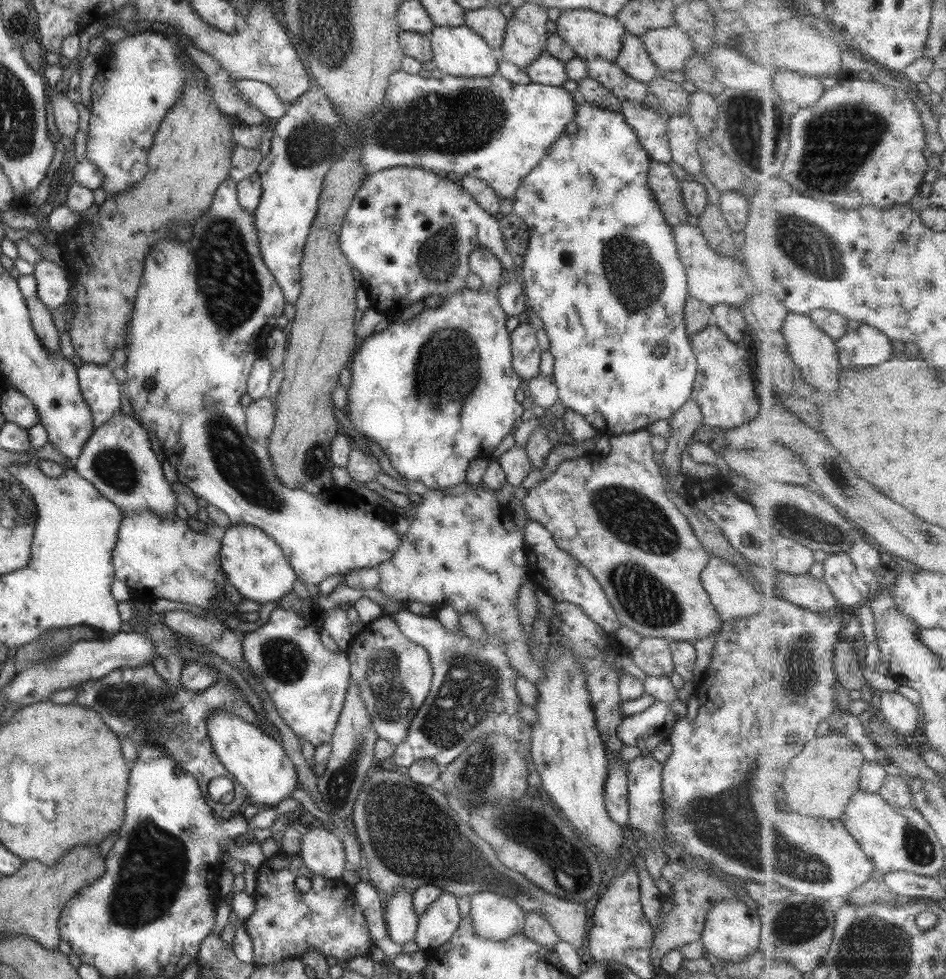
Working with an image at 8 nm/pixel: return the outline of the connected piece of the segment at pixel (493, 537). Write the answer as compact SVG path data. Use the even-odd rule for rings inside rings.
M468 486L459 496L447 496L430 489L410 510L411 523L391 558L379 564L379 584L376 586L388 599L400 604L407 601L427 603L433 613L450 606L457 615L475 615L488 636L500 636L504 642L504 653L508 663L519 675L535 684L542 677L545 660L535 660L528 653L521 620L517 614L517 597L521 585L527 579L527 559L524 552L522 532L513 523L508 507L497 502L495 494L484 487Z

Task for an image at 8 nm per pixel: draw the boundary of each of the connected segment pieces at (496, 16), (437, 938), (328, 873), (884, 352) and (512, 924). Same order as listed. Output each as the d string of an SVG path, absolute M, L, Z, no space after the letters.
M486 6L464 12L464 26L474 31L492 49L500 48L508 22L497 8Z
M442 892L418 918L412 947L420 950L437 949L447 942L458 927L457 899Z
M315 823L308 831L301 836L300 849L298 854L303 864L312 870L315 874L321 875L324 879L339 879L343 868L348 864L345 861L345 852L340 840L340 836L335 833L323 829L322 826Z
M860 324L855 330L849 329L844 337L836 339L836 343L840 350L840 361L843 368L880 365L896 356L891 346L891 338L877 327L865 324Z
M489 891L473 893L469 897L468 917L473 934L495 942L522 934L524 912L514 900Z

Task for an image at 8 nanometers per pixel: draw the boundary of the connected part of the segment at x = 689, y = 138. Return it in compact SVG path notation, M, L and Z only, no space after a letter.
M687 115L666 118L667 136L672 161L691 177L702 174L702 164L697 152L701 140Z

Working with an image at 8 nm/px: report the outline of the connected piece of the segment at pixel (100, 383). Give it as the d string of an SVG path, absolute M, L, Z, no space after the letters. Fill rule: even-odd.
M85 363L76 370L78 387L90 412L92 428L99 428L120 412L117 379L111 365Z

